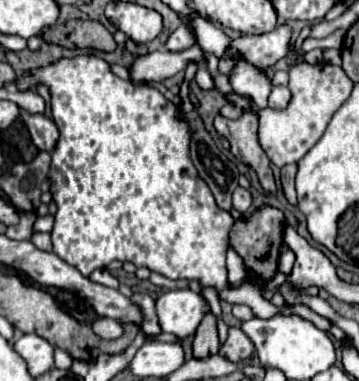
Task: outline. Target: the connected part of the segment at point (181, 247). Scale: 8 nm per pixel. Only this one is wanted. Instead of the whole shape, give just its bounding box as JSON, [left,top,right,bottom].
[17,56,343,340]

